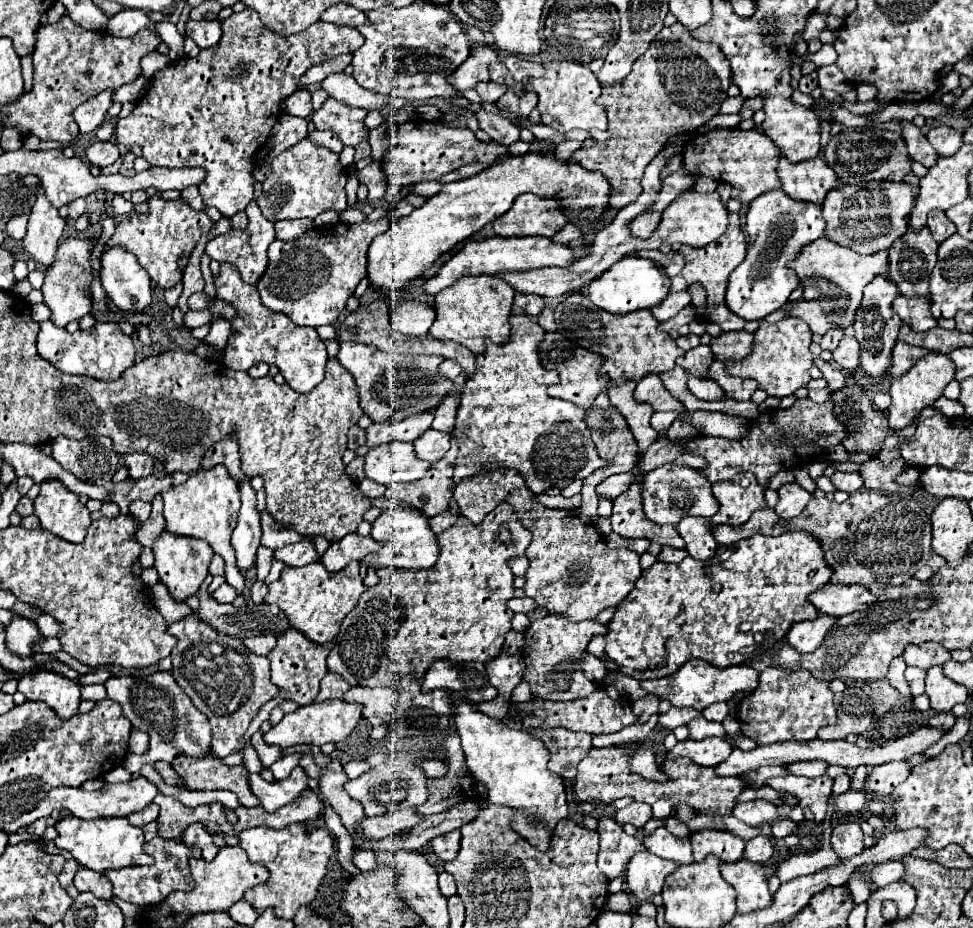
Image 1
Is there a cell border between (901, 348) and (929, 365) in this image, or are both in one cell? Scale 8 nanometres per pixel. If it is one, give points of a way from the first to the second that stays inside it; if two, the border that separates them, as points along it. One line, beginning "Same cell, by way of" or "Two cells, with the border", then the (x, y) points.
Two cells, with the border (892, 378), (901, 378), (906, 372), (910, 371), (910, 368), (919, 359), (930, 353), (930, 350)

